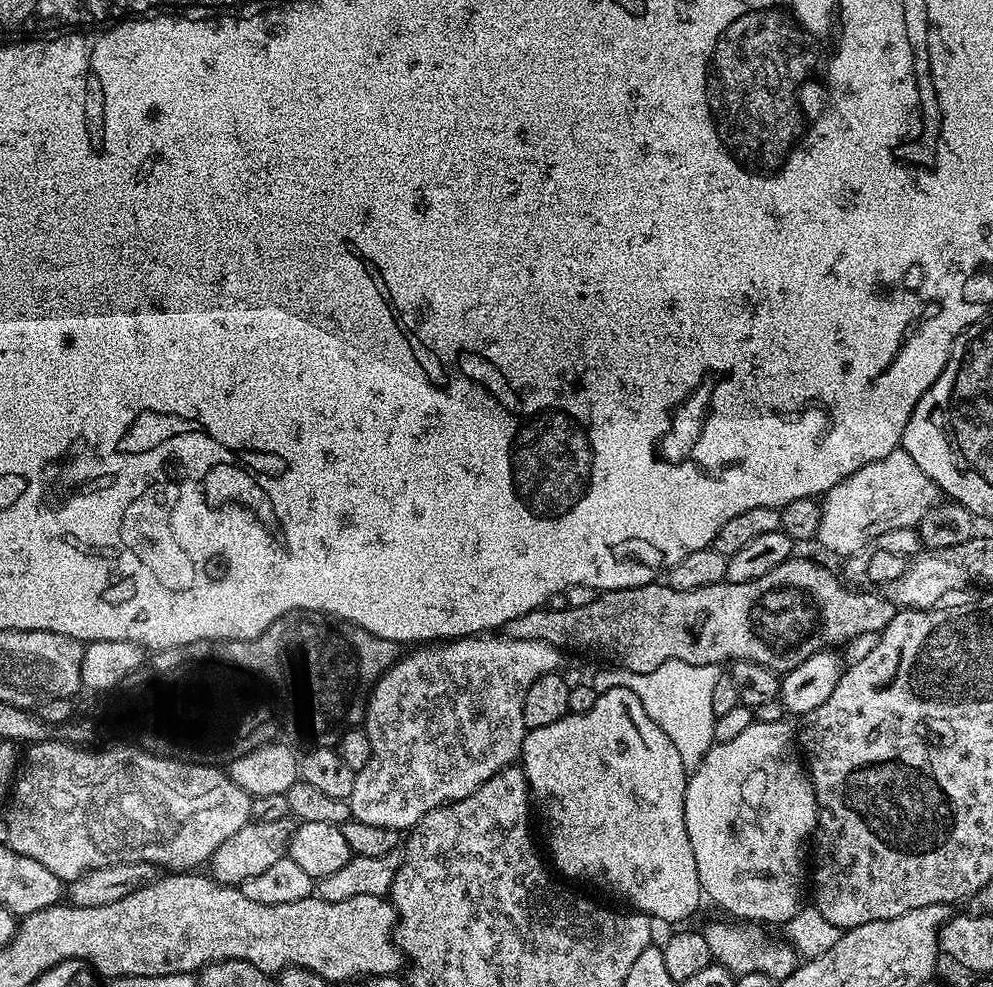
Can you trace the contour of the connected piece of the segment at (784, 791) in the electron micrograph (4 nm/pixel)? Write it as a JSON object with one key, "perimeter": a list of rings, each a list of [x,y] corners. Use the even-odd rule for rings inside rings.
{"perimeter":[[[753,722],[748,729],[742,731],[742,734],[738,735],[738,738],[733,738],[730,742],[722,742],[722,743],[713,743],[712,748],[706,754],[706,758],[703,762],[699,764],[698,767],[689,775],[688,778],[688,789],[686,790],[686,798],[684,799],[684,817],[686,818],[686,834],[690,834],[690,846],[694,850],[694,862],[698,862],[698,878],[700,879],[700,887],[702,889],[703,895],[705,897],[708,896],[713,900],[714,903],[717,904],[718,907],[721,908],[724,912],[729,912],[729,917],[737,918],[742,922],[755,922],[761,926],[769,926],[768,924],[780,924],[780,926],[787,925],[788,920],[790,918],[794,918],[794,914],[798,914],[802,907],[802,901],[800,899],[803,896],[806,896],[806,868],[804,872],[804,839],[811,837],[813,835],[815,826],[816,826],[816,791],[814,790],[814,786],[812,785],[811,775],[805,767],[802,760],[802,752],[798,747],[798,736],[794,731],[794,728],[791,728],[788,725],[788,722],[781,722],[778,724],[757,724]]]}

